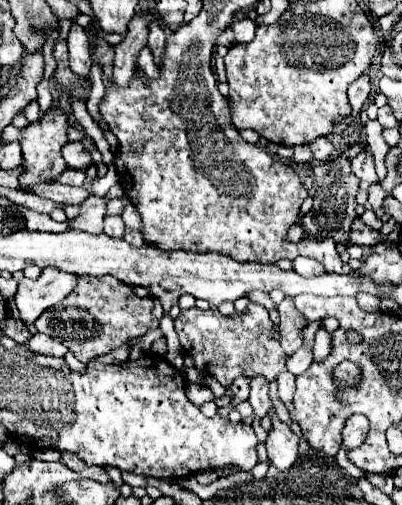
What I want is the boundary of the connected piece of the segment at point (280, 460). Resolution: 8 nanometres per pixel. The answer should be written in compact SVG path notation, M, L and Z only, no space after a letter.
M272 410L268 416L272 418L272 430L268 432L268 440L266 440L268 458L280 472L284 472L298 458L298 438L284 422L280 422L276 418L276 414Z

